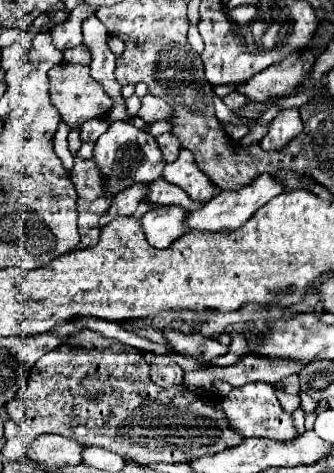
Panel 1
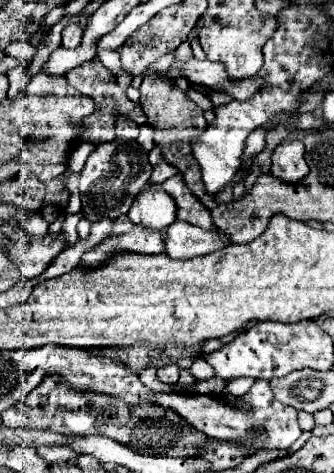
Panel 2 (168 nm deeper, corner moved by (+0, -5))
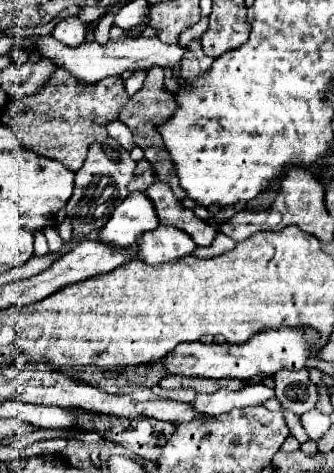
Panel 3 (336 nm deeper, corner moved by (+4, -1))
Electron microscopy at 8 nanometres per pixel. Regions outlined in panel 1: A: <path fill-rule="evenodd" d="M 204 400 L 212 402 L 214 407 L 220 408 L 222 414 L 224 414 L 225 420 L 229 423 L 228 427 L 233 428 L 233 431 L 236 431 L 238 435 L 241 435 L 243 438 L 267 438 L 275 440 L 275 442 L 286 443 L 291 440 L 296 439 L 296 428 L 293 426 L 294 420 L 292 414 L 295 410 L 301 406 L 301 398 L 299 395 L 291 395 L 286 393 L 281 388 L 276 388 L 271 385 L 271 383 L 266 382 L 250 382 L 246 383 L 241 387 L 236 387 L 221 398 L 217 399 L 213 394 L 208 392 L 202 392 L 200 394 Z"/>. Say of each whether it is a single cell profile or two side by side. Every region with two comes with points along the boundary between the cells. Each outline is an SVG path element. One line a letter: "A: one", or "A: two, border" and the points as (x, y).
A: two, border (276, 388), (275, 393), (280, 406), (292, 413)

